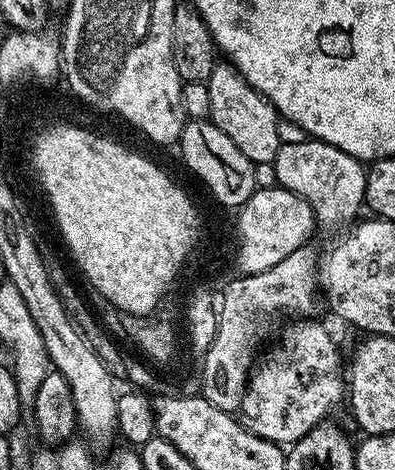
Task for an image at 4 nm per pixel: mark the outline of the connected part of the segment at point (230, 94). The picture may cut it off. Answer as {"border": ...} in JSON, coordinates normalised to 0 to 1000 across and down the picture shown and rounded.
{"border":[[[582,134],[547,136],[539,160],[524,170],[524,183],[534,238],[529,255],[559,270],[559,279],[570,279],[580,296],[590,296],[600,321],[610,321],[610,330],[620,330],[646,351],[694,345],[711,306],[711,251],[686,226],[686,217],[663,206]]]}

